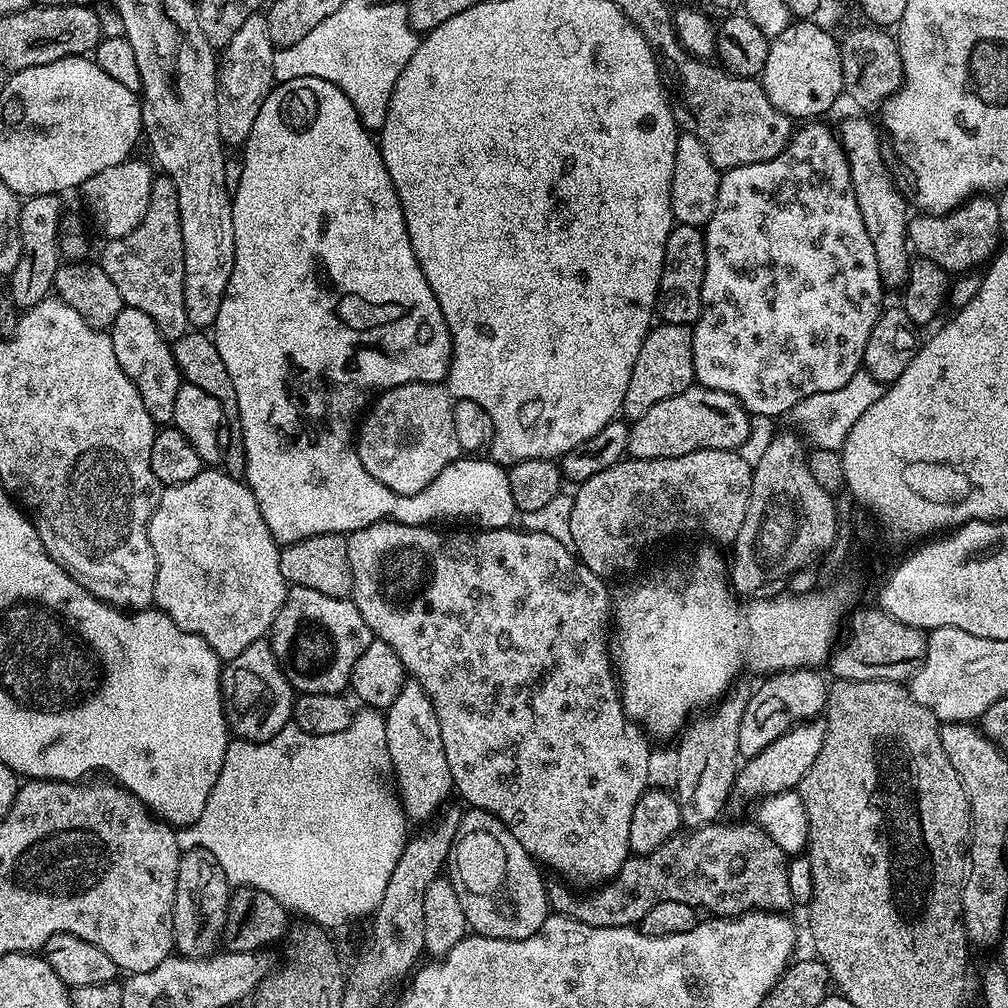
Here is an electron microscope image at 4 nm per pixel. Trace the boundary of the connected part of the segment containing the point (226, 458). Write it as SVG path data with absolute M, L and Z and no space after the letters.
M190 330L182 334L182 338L171 341L171 345L176 365L180 367L181 377L187 383L206 390L206 394L211 394L213 398L218 398L218 406L222 406L226 425L226 447L222 452L222 468L230 478L244 480L246 458L242 442L242 422L238 414L238 394L234 394L234 382L230 382L230 373L226 371L226 365L222 363L222 354L218 354L215 339L203 331Z

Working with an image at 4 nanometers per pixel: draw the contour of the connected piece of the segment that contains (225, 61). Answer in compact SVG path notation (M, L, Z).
M264 14L246 18L246 22L238 26L238 34L234 34L219 53L218 92L223 98L218 102L218 130L225 145L243 146L248 141L250 130L254 130L254 118L258 118L258 110L262 110L262 102L272 92L276 80L275 53L268 17Z

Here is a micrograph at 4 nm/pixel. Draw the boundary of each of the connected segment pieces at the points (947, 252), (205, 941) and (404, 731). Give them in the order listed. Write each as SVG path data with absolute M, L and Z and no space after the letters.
M977 194L972 199L965 200L963 204L959 204L953 212L945 212L943 216L913 215L908 221L908 242L911 251L921 260L929 260L942 266L942 270L949 274L971 273L973 270L979 269L979 264L987 265L1002 244L996 203L997 201L991 195Z
M186 848L180 853L178 878L174 890L172 934L179 955L190 959L210 956L221 947L224 923L228 917L230 885L218 858L205 848Z
M405 682L398 698L394 698L392 705L384 712L384 721L390 772L392 768L396 775L394 788L400 807L409 821L431 821L449 803L448 795L454 792L450 766L446 763L446 750L442 746L442 730L438 730L432 699L420 684Z

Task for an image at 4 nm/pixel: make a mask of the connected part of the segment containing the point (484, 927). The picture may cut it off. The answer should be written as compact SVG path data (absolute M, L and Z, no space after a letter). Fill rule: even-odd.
M469 807L467 811L458 822L458 834L446 861L446 875L454 886L454 894L458 894L458 902L462 902L462 914L466 914L469 929L478 936L503 940L530 938L550 914L545 873L497 816L481 808Z

